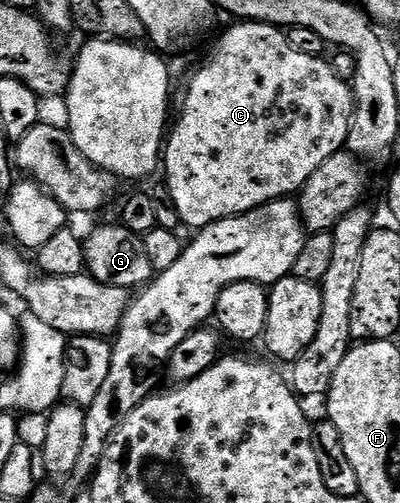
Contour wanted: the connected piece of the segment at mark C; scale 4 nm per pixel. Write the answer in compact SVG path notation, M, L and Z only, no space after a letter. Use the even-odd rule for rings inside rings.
M248 20L238 21L237 26L230 30L225 30L221 34L221 39L217 42L217 47L213 50L213 55L198 68L193 74L193 79L189 82L189 87L185 90L185 99L181 102L181 115L177 118L177 123L172 123L167 134L167 141L163 146L163 174L165 170L165 186L167 197L177 209L177 217L182 223L185 222L192 228L204 228L213 222L218 222L224 218L234 218L240 214L251 212L263 204L273 202L277 198L287 198L296 195L304 186L306 180L315 172L319 161L317 154L317 114L325 110L325 106L333 106L333 142L334 147L344 147L349 131L349 121L353 115L353 91L350 83L345 82L336 74L329 70L325 74L325 58L321 56L307 56L303 52L295 52L289 43L289 35L284 29L272 26L270 22L252 23ZM325 78L333 86L325 86Z

